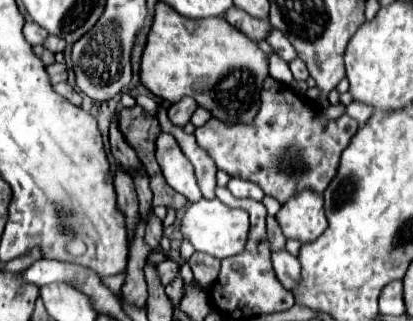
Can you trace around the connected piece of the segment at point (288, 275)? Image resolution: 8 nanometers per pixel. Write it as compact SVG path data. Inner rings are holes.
M279 249L271 251L271 261L277 279L285 285L285 289L293 289L299 283L299 271L301 271L299 259L291 255L287 249Z

